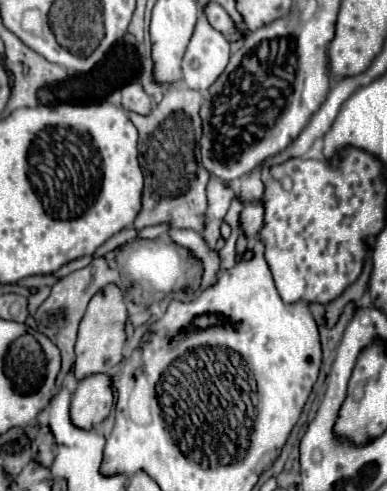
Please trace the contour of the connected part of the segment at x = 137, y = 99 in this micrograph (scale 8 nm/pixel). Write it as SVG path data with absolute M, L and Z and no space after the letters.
M126 85L122 89L122 107L126 111L132 111L132 113L138 113L138 115L148 115L150 113L150 105L152 105L152 99L148 93L144 93L142 87L138 85Z

